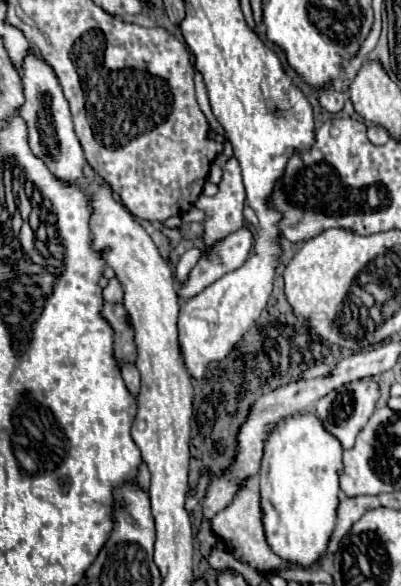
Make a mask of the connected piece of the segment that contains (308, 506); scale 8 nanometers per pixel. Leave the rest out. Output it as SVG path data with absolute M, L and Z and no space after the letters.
M316 412L288 416L268 434L260 468L260 498L266 540L280 558L310 568L324 554L336 524L340 468L340 440L324 430Z

